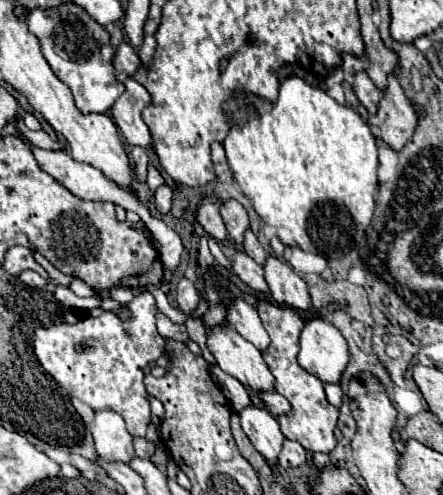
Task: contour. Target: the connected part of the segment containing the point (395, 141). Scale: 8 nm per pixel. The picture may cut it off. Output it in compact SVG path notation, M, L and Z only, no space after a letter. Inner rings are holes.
M388 75L388 85L382 93L376 115L370 115L366 111L364 119L368 119L368 123L380 127L380 131L382 131L380 139L396 151L400 151L404 147L404 143L412 137L412 131L416 129L416 121L418 121L412 103L406 99L406 95L394 75Z

